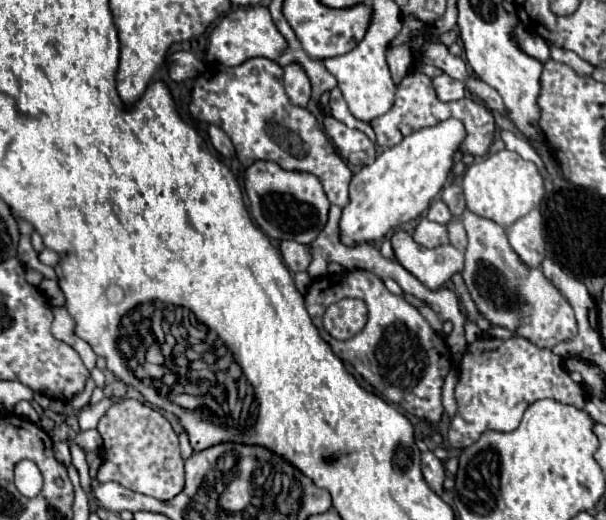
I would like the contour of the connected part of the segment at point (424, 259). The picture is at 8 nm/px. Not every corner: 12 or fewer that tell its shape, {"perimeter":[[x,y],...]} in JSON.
{"perimeter":[[395,231],[395,259],[427,289],[463,271],[453,245],[419,247]]}

